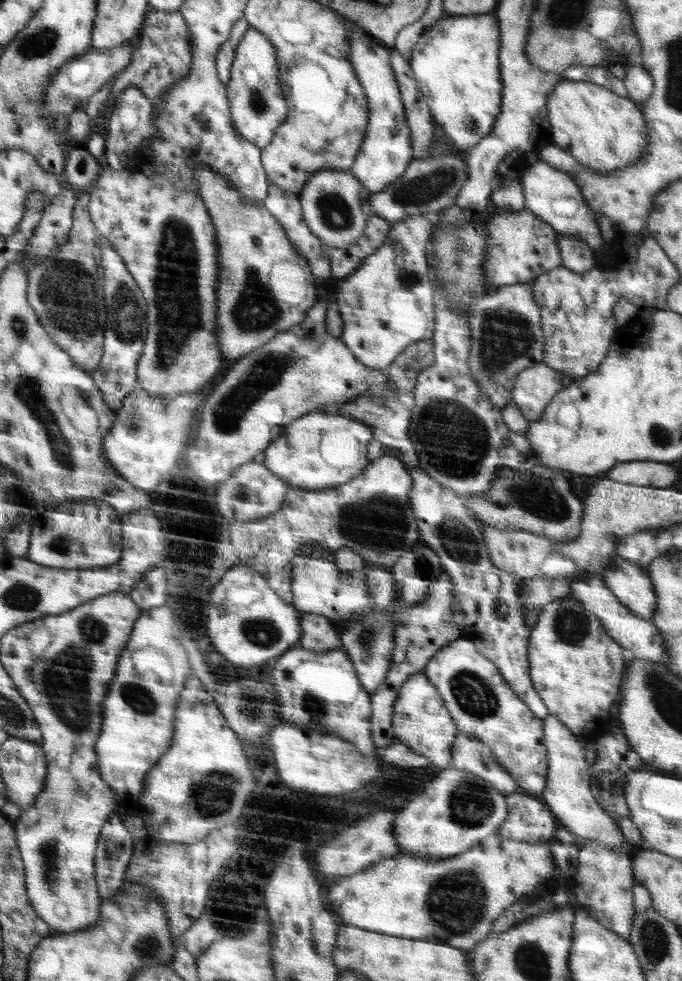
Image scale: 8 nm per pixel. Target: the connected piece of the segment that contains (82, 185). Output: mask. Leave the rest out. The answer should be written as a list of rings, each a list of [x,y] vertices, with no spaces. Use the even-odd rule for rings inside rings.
[[[72,146],[68,149],[67,155],[68,159],[62,176],[64,182],[76,188],[80,195],[82,191],[88,190],[88,186],[99,177],[100,166],[90,152],[82,150],[82,146]]]

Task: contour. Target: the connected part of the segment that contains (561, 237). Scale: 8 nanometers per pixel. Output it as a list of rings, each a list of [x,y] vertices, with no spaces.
[[[557,232],[557,245],[562,266],[568,270],[585,273],[595,267],[595,254],[588,243]]]

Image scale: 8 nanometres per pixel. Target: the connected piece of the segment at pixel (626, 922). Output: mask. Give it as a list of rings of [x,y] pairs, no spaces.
[[[584,841],[578,854],[578,869],[570,877],[572,890],[582,906],[604,928],[622,938],[628,938],[634,918],[633,884],[634,865],[631,852],[618,847],[610,848],[600,842]]]

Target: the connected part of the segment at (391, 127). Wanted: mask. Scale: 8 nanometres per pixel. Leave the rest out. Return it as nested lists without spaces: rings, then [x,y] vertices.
[[[358,25],[349,28],[349,60],[366,92],[369,110],[365,139],[349,170],[372,194],[384,190],[397,178],[402,178],[408,163],[415,159],[410,146],[410,129],[406,124],[404,103],[390,66],[389,54],[389,47],[371,38]]]

